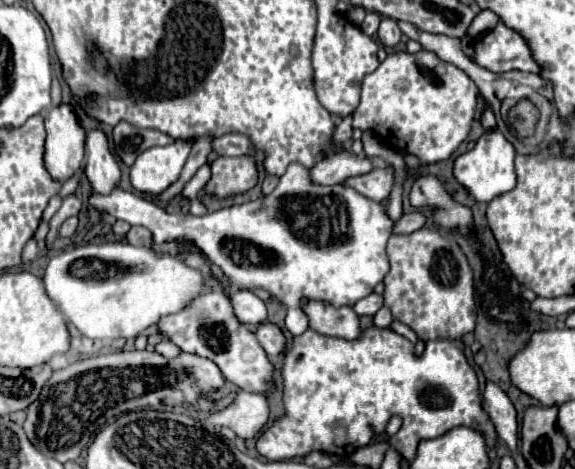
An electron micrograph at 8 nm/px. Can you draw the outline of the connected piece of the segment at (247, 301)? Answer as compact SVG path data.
M238 290L232 294L232 306L236 318L248 326L258 326L266 320L266 304L250 290Z

